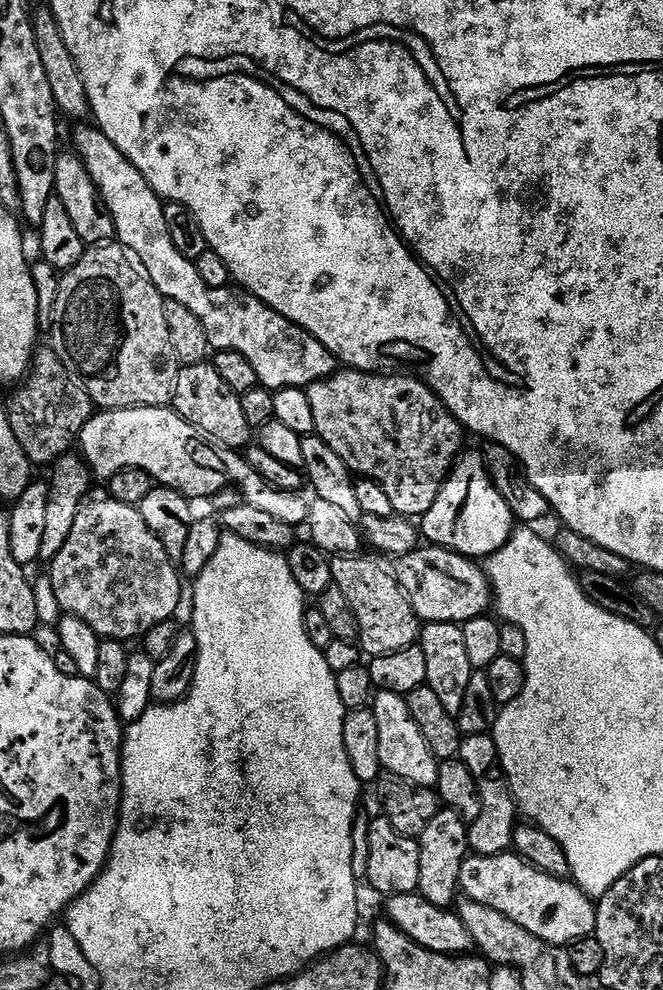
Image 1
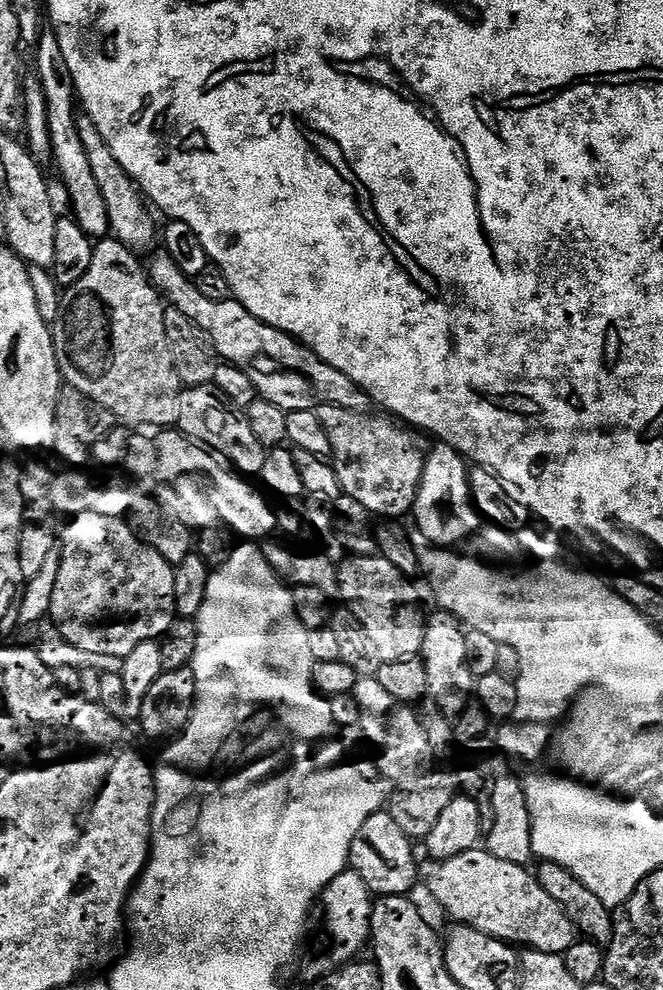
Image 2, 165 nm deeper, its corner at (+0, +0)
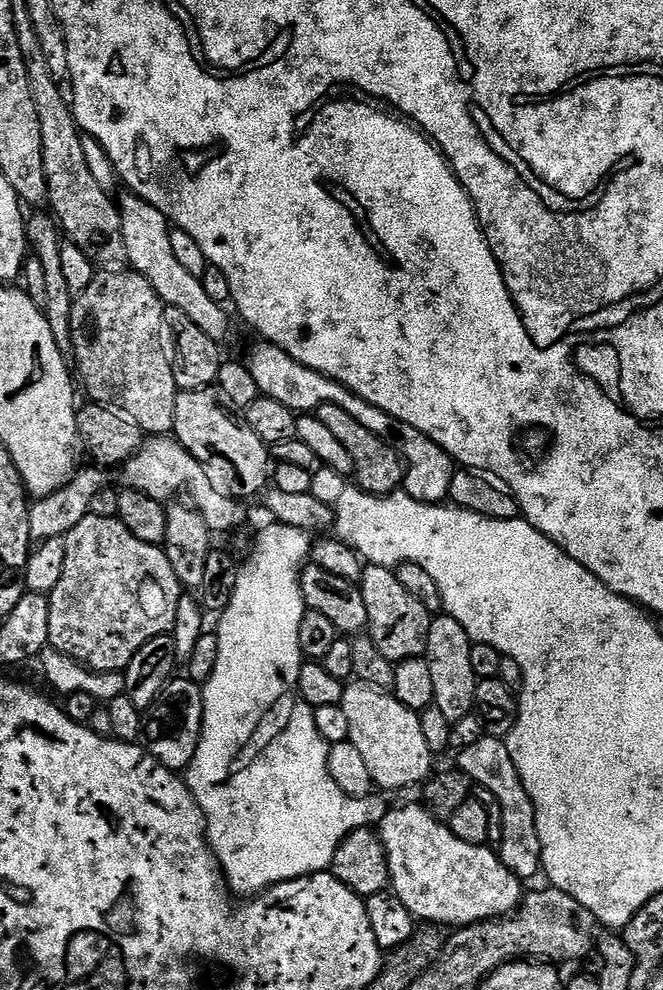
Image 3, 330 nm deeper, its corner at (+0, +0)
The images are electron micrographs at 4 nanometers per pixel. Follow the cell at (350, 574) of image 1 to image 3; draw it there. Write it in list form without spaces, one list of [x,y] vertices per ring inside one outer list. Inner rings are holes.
[[[368,564],[358,583],[362,602],[366,602],[366,632],[372,637],[374,646],[378,646],[384,657],[393,662],[424,656],[433,617],[426,610],[426,606],[422,606],[422,602],[418,602],[414,594],[409,594],[402,582],[398,582],[395,571],[377,564]]]

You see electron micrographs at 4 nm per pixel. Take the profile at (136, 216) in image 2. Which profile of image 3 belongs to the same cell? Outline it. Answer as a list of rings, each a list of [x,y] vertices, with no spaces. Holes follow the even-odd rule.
[[[124,194],[118,200],[120,209],[120,222],[122,226],[122,242],[126,244],[126,254],[131,271],[137,272],[164,301],[165,305],[174,310],[182,310],[202,334],[209,336],[211,340],[224,342],[228,336],[228,308],[223,304],[214,302],[210,294],[206,294],[204,282],[201,277],[188,273],[178,263],[178,257],[174,249],[170,247],[170,222],[150,202],[146,202],[140,196]]]

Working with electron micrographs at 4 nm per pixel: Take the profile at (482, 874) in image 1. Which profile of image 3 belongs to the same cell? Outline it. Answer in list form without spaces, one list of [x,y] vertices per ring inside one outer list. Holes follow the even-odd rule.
[[[416,804],[389,807],[378,821],[378,835],[386,852],[391,891],[406,906],[406,910],[410,910],[412,917],[436,926],[463,926],[479,924],[481,920],[495,920],[516,911],[522,899],[522,881],[506,870],[499,855],[484,844],[464,842],[452,833],[445,821],[437,820],[427,808]]]

